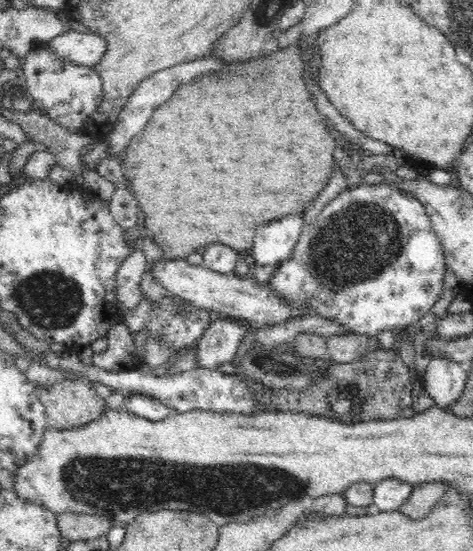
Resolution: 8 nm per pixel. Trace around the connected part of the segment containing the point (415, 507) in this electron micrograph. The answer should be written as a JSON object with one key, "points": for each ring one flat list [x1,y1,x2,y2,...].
{"points":[[433,482,415,485,409,500,399,512,413,520,423,519,450,490,447,482]]}

